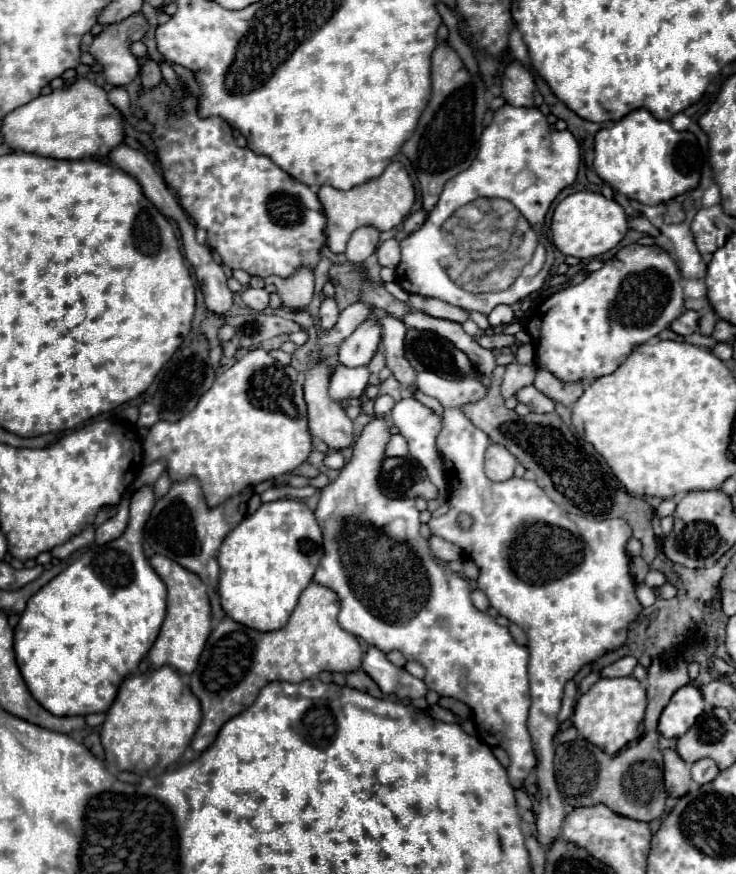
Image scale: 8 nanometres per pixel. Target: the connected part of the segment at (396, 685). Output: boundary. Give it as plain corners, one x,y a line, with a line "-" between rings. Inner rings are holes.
369,647
369,651
363,657
363,671
379,685
379,689
385,695
397,695
403,697
425,697
427,687
421,679
409,675
403,667
395,667
391,661
387,661
385,653
377,647

